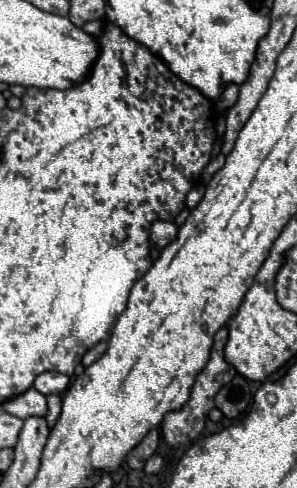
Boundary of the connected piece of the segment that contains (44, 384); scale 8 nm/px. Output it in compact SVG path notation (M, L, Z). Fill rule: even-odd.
M41 372L33 382L33 388L39 390L41 394L63 394L67 386L69 386L69 376L59 372Z

